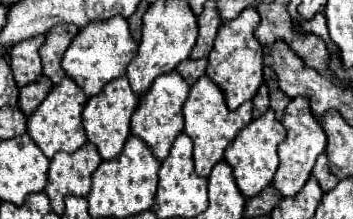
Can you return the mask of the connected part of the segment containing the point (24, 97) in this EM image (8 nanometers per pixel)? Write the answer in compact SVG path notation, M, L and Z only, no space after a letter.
M39 78L39 80L35 80L35 82L31 82L31 84L27 84L27 86L23 86L21 90L19 90L19 102L17 102L17 108L25 114L25 116L29 116L43 100L45 100L45 96L49 94L49 90L51 90L51 80L49 78Z

